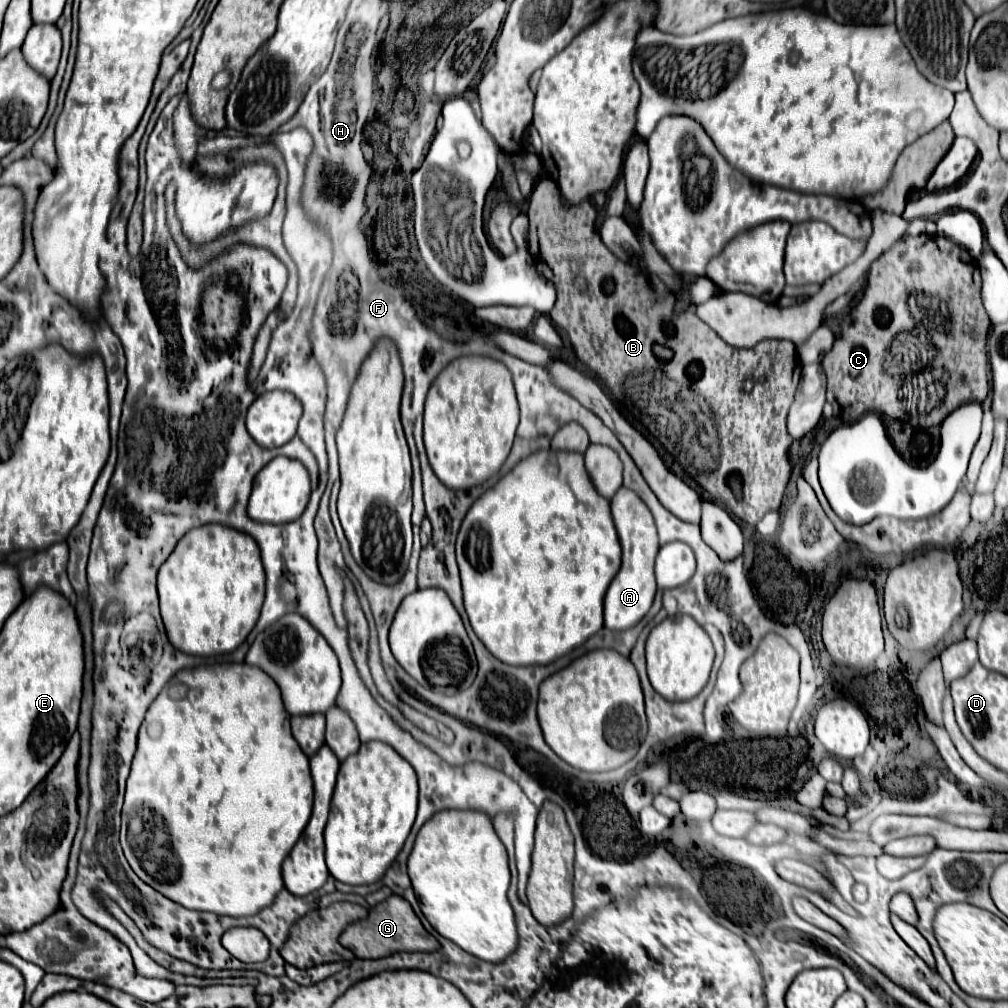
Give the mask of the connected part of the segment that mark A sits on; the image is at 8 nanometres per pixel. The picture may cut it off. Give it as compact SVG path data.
M620 487L610 501L612 517L618 529L618 537L622 543L622 567L618 575L612 579L606 599L604 599L604 625L614 631L624 631L634 627L652 607L654 593L656 593L656 579L654 579L654 559L660 549L656 525L652 519L650 509L632 493L630 489Z

